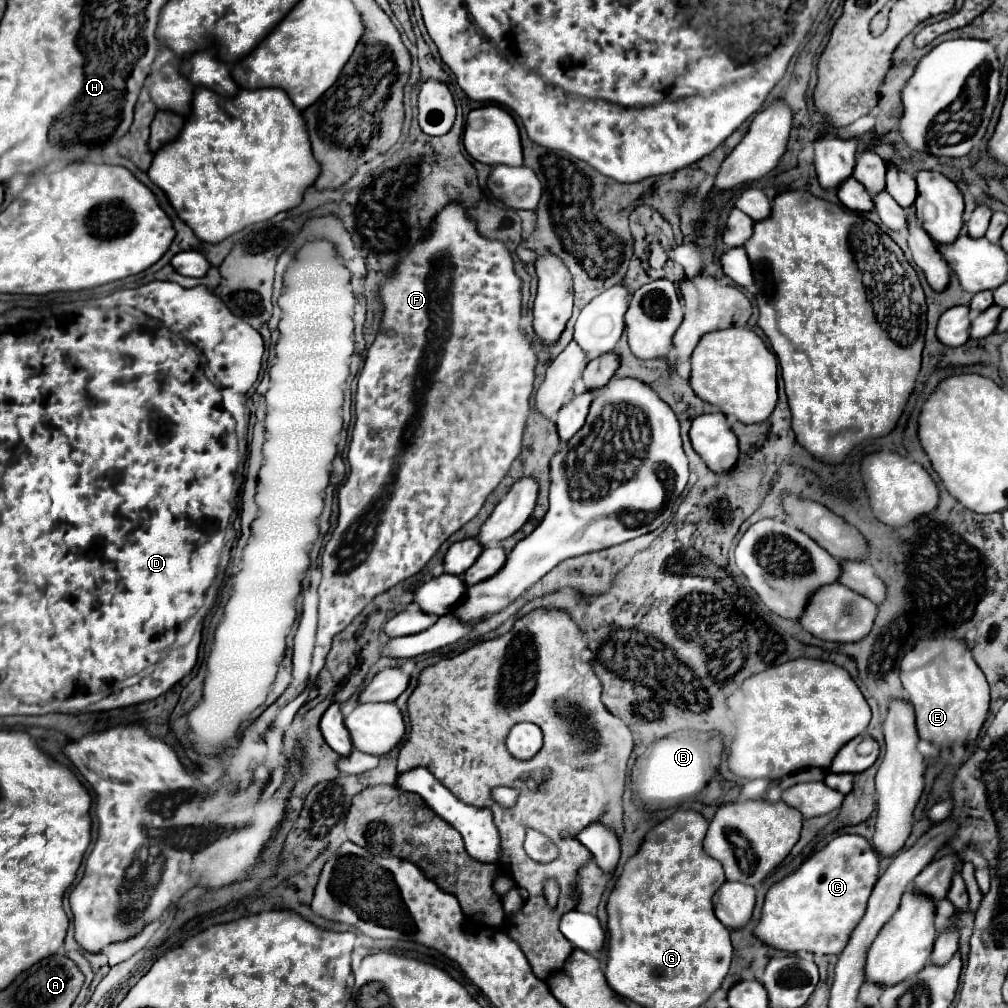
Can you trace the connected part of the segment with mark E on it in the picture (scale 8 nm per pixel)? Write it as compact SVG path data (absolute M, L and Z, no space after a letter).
M919 640L911 652L901 660L901 682L907 692L907 700L911 702L917 716L917 732L919 738L929 740L937 748L951 748L955 742L961 746L969 746L977 740L987 714L989 714L989 684L975 664L967 646L959 640Z

